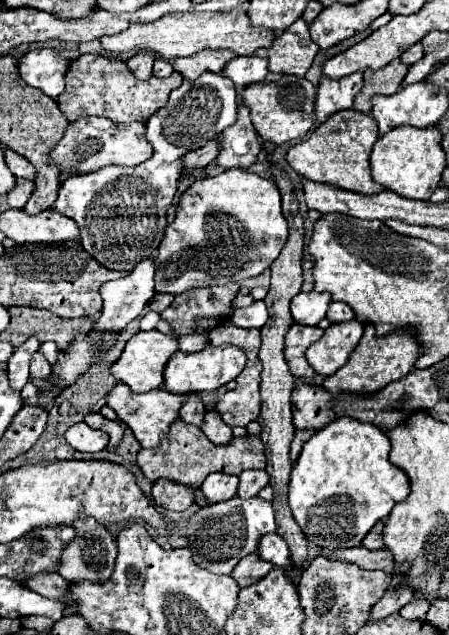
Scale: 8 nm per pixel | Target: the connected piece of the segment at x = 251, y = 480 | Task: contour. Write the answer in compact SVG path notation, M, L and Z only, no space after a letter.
M245 470L243 474L239 474L239 478L239 498L253 498L259 494L261 488L269 484L269 474L265 470Z

